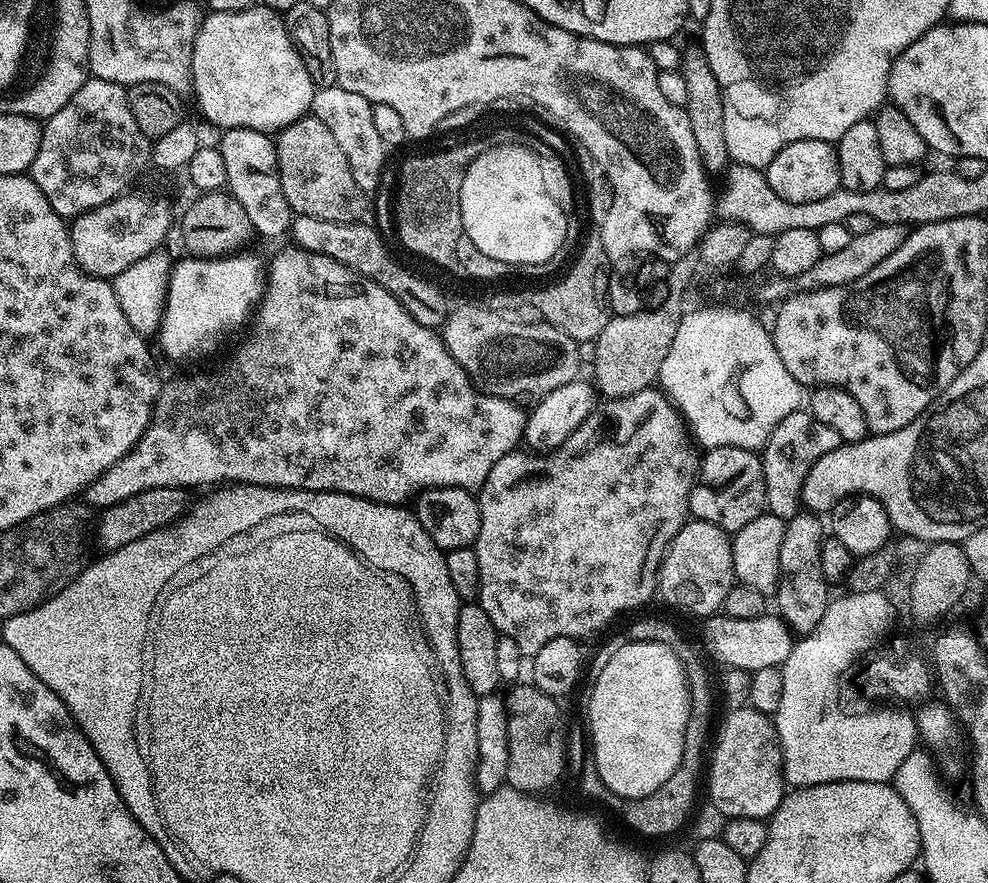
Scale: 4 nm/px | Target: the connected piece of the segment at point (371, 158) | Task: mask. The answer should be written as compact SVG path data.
M320 86L313 91L311 115L318 118L318 122L330 130L338 146L342 149L342 154L346 154L346 162L350 162L350 174L354 174L354 182L358 182L360 191L365 194L371 194L380 184L380 175L384 172L384 155L386 149L382 138L378 138L376 127L374 126L374 114L372 105L362 94L353 94L350 90L342 90L335 86Z

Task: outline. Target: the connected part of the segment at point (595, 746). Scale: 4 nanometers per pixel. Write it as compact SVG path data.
M628 640L622 642L614 654L610 654L610 662L606 662L606 666L602 666L602 670L595 673L594 679L596 685L588 696L588 732L592 735L590 753L595 760L595 775L601 785L604 783L614 795L621 796L621 801L646 798L654 794L654 790L658 790L658 786L662 786L662 782L666 782L682 762L686 726L692 709L692 696L688 693L688 676L684 672L684 663L676 657L676 649L673 645L663 644L660 640Z

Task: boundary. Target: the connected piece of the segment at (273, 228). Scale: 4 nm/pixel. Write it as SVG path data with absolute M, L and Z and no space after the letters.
M226 128L221 136L224 137L218 141L218 147L226 161L226 188L242 202L242 210L250 217L253 233L257 237L280 236L283 232L285 235L291 229L294 213L282 190L275 139L267 132L249 128Z

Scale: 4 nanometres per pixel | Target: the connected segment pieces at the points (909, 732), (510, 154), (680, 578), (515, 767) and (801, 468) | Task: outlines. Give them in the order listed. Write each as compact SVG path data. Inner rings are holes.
M865 590L862 592L845 591L845 596L829 599L826 606L826 614L822 614L822 622L818 622L818 626L814 626L814 630L810 633L801 635L795 641L790 652L790 658L786 658L786 662L780 668L782 674L782 702L778 706L778 710L774 713L774 723L776 726L776 736L780 739L780 752L784 756L784 782L785 785L791 786L793 789L809 788L810 786L818 786L819 784L829 784L830 782L842 782L849 780L850 782L878 782L879 784L891 781L896 775L898 766L902 766L902 762L910 755L911 752L917 751L918 748L918 729L916 726L915 715L904 708L891 708L889 712L878 710L875 714L866 714L860 710L853 714L851 711L845 710L840 706L840 696L836 692L836 676L840 676L840 672L844 672L844 668L848 668L848 664L852 664L852 660L856 660L856 656L860 656L860 652L864 652L864 648L869 646L878 646L885 639L884 636L892 628L892 604L888 601L888 596L881 590Z
M520 145L485 147L465 171L461 188L464 234L478 249L499 261L541 266L556 256L568 236L568 220L560 204L548 193L539 155Z
M692 518L682 526L682 530L678 530L678 534L674 534L664 554L658 577L658 596L672 608L708 618L723 609L726 594L735 580L729 533L710 522Z
M520 682L513 688L516 689L506 696L510 730L510 766L506 784L519 792L540 794L543 788L558 783L564 772L564 716L556 705L559 704L557 697L546 695L535 684Z
M801 410L786 414L778 426L770 434L770 438L762 449L764 462L764 502L771 515L782 518L785 522L792 520L801 511L802 486L806 482L806 474L814 467L814 462L822 458L822 454L830 454L840 447L842 441L838 433L830 430L823 422L818 422L811 412Z

